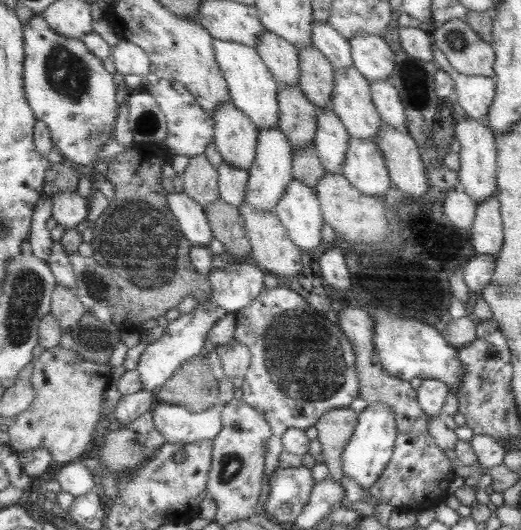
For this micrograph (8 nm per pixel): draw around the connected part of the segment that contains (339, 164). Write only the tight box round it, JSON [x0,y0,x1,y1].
[313,108,351,175]

